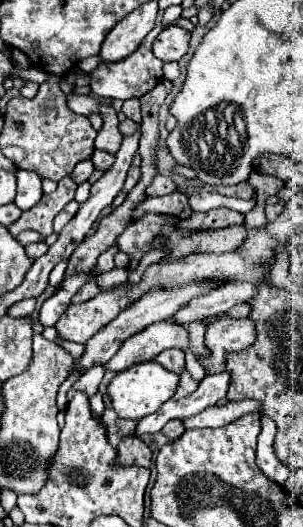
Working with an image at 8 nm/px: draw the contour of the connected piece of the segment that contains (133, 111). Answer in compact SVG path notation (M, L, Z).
M130 98L124 102L122 112L126 114L126 118L132 118L136 122L140 122L140 98Z

